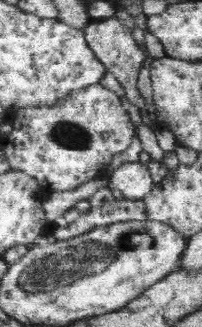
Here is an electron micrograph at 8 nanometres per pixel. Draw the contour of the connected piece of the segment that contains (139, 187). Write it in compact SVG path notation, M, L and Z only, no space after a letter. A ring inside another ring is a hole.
M126 162L115 169L109 179L119 197L142 200L154 187L148 168L142 162Z

